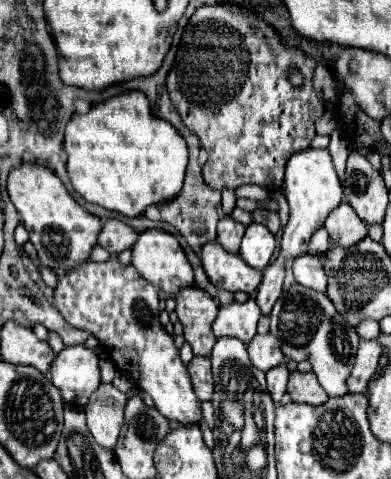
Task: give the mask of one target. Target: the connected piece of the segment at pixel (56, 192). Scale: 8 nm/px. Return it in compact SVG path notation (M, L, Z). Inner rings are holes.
M22 164L20 168L14 168L8 178L8 194L22 218L22 224L30 232L30 242L34 244L42 266L62 276L90 260L90 252L98 242L102 222L100 218L88 214L68 194L62 180L50 168L38 164Z

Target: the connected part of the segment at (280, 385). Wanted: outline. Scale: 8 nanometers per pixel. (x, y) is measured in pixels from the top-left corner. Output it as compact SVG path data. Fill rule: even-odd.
M286 364L280 368L272 368L266 372L266 382L268 382L268 392L272 396L272 402L278 404L286 392L286 382L288 382L288 370Z

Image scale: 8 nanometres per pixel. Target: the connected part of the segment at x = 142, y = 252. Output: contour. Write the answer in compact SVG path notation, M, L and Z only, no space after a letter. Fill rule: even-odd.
M162 230L140 232L138 242L132 248L132 266L144 276L144 280L148 280L156 288L164 290L168 296L176 296L182 288L194 286L194 272L192 272L192 266L186 258L182 246L178 244L178 238L172 234L166 234Z

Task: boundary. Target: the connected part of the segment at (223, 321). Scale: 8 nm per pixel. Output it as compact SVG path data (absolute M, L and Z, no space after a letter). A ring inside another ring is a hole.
M250 298L244 304L232 302L228 306L220 306L212 330L218 338L234 336L244 344L248 344L256 334L258 320L260 320L260 308L256 308L256 302Z

